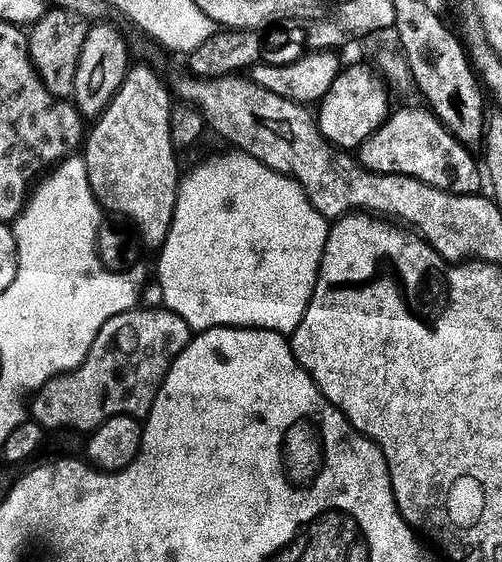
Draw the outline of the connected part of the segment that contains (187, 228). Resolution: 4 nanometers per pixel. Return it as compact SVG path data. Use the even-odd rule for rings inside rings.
M230 152L223 154L220 158L211 158L203 162L191 175L184 177L179 184L179 195L177 196L177 208L173 216L173 224L169 228L169 236L165 240L163 249L158 251L159 258L159 290L163 293L162 305L172 310L185 324L189 324L192 332L215 330L218 326L235 326L239 330L268 330L277 332L284 336L294 334L295 330L305 320L305 312L311 307L313 292L317 288L321 260L325 256L325 244L331 235L331 226L328 219L313 208L309 196L289 176L281 172L273 172L265 164L261 164L256 158L250 158L242 152Z

